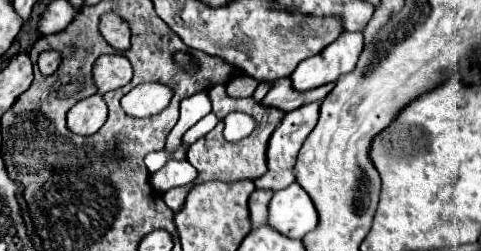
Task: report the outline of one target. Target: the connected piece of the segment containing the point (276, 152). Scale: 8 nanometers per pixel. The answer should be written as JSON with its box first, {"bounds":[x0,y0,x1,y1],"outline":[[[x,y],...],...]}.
{"bounds":[255,102,319,192],"outline":[[[311,102],[299,110],[293,110],[293,112],[287,112],[283,122],[279,124],[279,128],[273,132],[271,140],[269,140],[269,148],[267,148],[267,174],[263,174],[261,178],[255,180],[255,186],[259,190],[271,190],[271,192],[277,192],[281,188],[287,188],[289,184],[295,182],[295,172],[293,172],[293,166],[295,166],[295,158],[297,158],[297,152],[303,144],[303,140],[309,136],[309,132],[315,128],[317,124],[317,118],[319,118],[319,102]]]}

